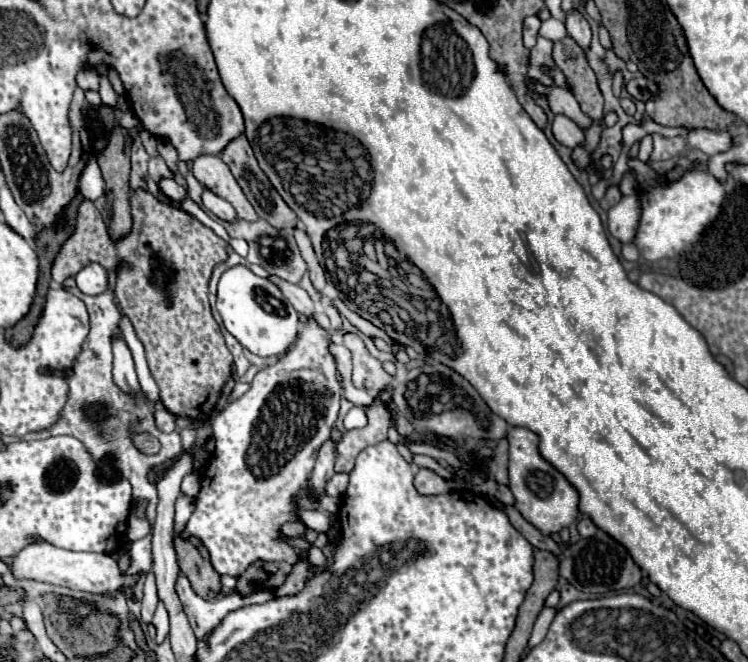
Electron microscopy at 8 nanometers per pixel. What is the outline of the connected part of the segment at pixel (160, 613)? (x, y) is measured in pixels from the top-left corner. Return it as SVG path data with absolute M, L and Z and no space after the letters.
M159 601L159 605L157 605L155 617L153 617L153 625L157 627L157 637L155 637L155 641L161 643L161 641L167 637L167 633L169 633L169 617L167 617L165 605L163 605L161 601Z

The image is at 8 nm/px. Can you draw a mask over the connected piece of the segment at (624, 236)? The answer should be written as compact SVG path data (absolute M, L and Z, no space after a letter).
M637 195L623 197L615 207L609 209L609 231L621 243L631 243L637 235L641 219L641 201Z

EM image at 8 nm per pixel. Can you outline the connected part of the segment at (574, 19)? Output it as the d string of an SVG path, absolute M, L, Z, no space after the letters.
M569 11L565 27L567 27L569 37L573 37L583 51L587 51L591 47L591 29L589 29L589 23L585 21L585 17L581 13Z

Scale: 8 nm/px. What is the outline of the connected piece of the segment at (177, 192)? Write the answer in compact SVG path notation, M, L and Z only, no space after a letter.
M163 177L163 179L159 181L159 189L161 189L163 195L167 195L167 197L169 197L171 201L175 201L175 203L183 201L185 195L187 195L187 191L185 191L173 177Z

